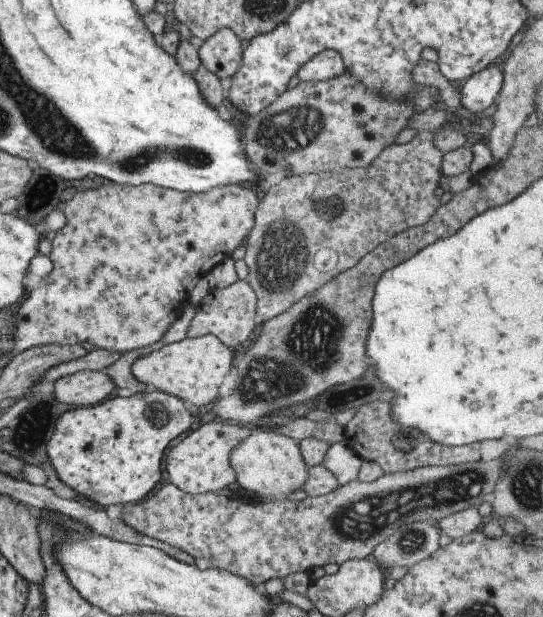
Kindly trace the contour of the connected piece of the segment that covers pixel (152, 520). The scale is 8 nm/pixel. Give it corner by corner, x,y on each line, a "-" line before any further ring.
500,457
494,460
489,460
487,462
470,461
469,463
463,463
458,465
447,465
447,466
427,466
427,467
417,467
410,471
400,472
400,473
389,473
382,475
370,483
359,482
359,479
352,480
351,482
345,483
344,485
339,485
334,488
331,492
324,495
319,495
316,497
306,497
300,501
294,501
289,499
283,499
281,501
269,501
268,503
258,502
256,504
245,503
243,500
233,500
233,498
226,498
225,496
216,496
212,492
199,493
196,495
190,495
179,490
173,484
165,484
160,490
155,492
155,495
145,497
142,501
136,503
125,503
121,510
120,517
123,519
126,525
133,528
134,531
144,534
149,538
158,540
163,544
168,544
173,548
181,549
185,551
194,562
194,566
197,570
205,570
208,568
218,568
223,571
232,572
234,575
240,576
241,578
247,580
247,583
251,583
255,588
261,588
265,590
268,582
273,580
281,580
291,574
291,572
309,572
311,568
321,568
325,564
343,564
345,561
350,561
351,559
363,559
367,556
371,556
372,550
379,543
383,543
387,540
397,530
397,528
407,525
409,523
427,523
433,525
437,528
438,522
455,512
461,512
469,507
474,509
488,499
490,492
493,490
495,481
499,476
499,473
503,470
502,466
506,463
502,462
503,459

